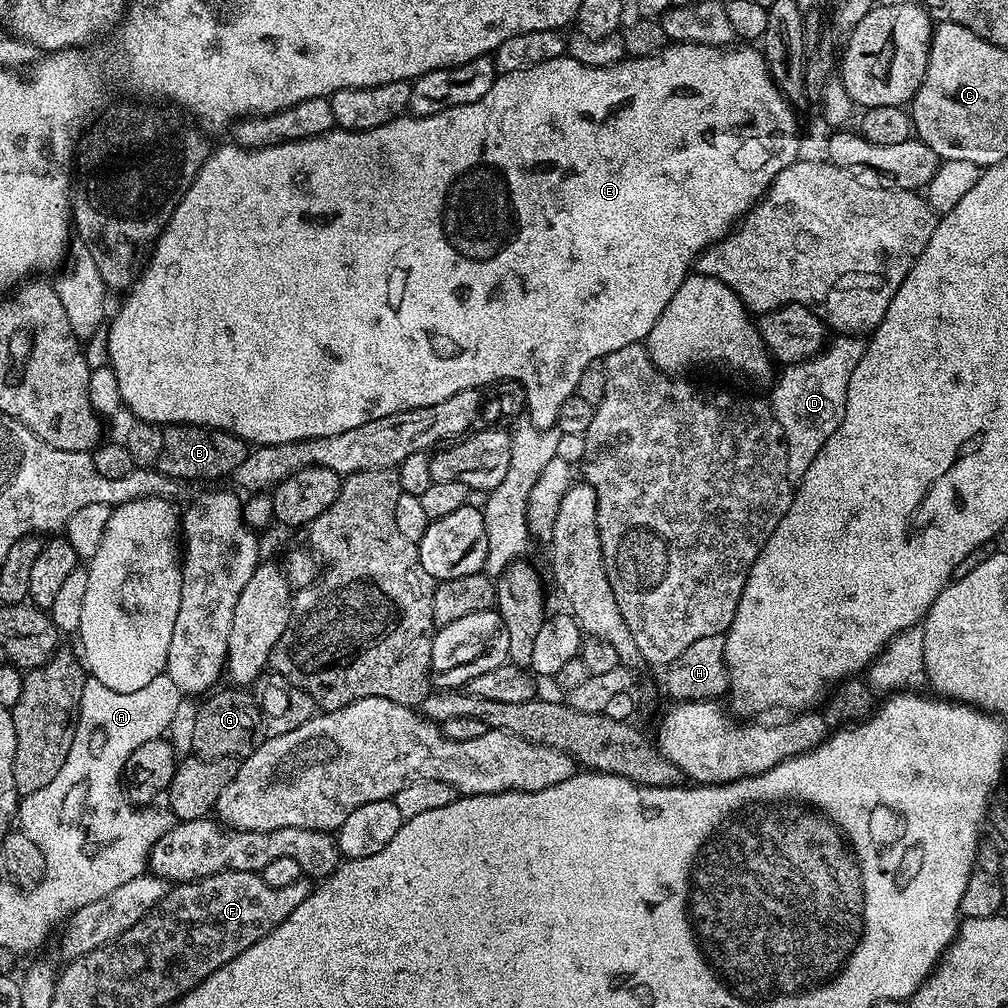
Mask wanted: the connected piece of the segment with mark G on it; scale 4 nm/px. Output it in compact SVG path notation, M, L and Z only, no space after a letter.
M236 686L227 687L221 687L207 697L209 700L197 710L196 721L192 724L191 751L195 755L203 756L205 760L249 756L265 735L262 713L253 693Z

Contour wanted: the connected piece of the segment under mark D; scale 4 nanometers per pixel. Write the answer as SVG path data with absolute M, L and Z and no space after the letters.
M840 334L818 355L797 364L789 364L780 377L775 377L770 403L784 431L788 447L788 475L799 478L810 470L818 450L826 446L826 438L838 430L846 414L846 390L850 386L850 374L862 358L865 341L856 334Z

